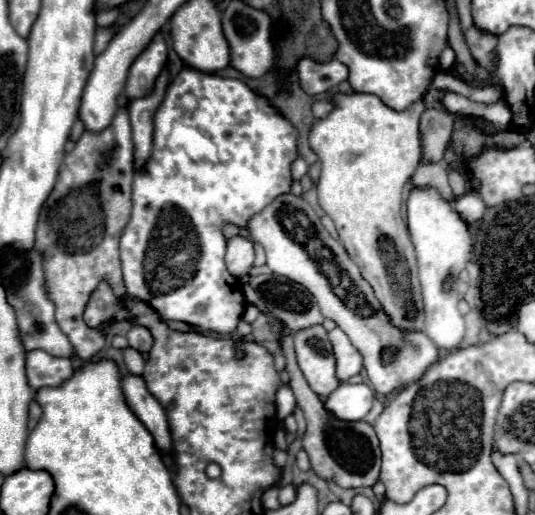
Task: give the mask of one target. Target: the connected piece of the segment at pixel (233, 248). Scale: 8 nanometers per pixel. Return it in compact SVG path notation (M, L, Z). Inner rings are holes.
M236 236L236 238L228 240L226 268L236 278L252 272L252 268L254 268L254 248L252 248L252 242L248 238Z

